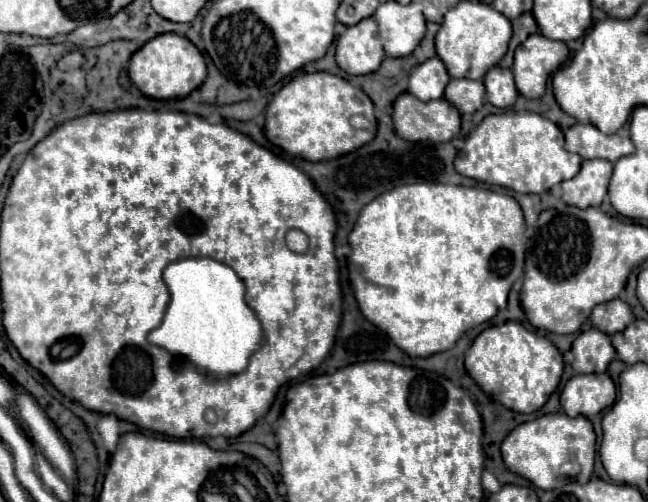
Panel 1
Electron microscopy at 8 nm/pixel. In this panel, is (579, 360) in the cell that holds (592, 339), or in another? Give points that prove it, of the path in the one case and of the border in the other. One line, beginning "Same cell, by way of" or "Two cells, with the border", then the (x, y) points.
Same cell, by way of (579, 350)

